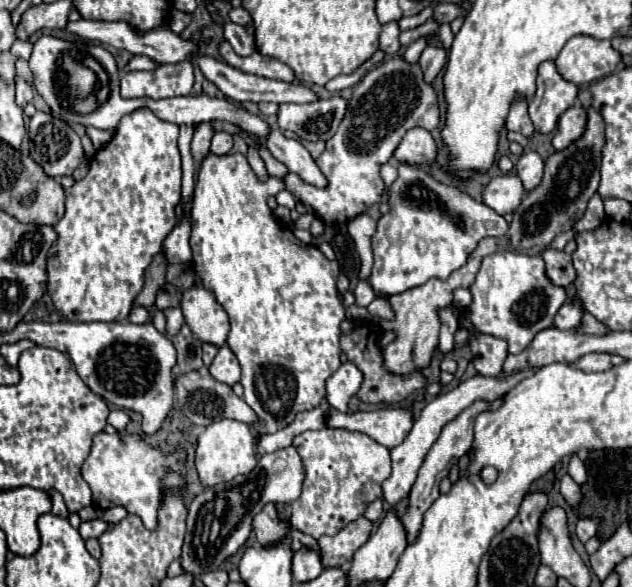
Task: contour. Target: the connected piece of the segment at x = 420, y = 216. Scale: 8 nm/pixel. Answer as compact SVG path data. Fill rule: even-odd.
M400 163L398 179L388 189L390 211L378 219L378 231L372 237L374 267L370 275L370 285L378 297L388 297L402 293L410 287L424 285L428 279L446 279L452 271L460 269L468 255L476 249L478 241L484 237L504 237L508 223L494 209L476 203L472 197L456 187L436 183L418 165ZM418 185L436 193L438 207L432 207L424 199L414 201L406 197L408 187Z

